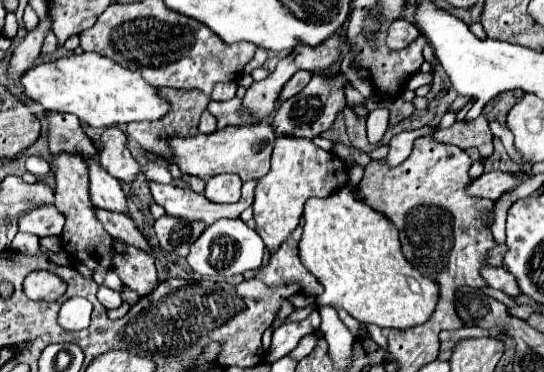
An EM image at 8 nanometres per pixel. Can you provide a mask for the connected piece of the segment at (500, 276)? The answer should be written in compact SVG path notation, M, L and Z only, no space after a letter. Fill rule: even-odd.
M485 261L485 265L481 265L481 277L485 277L485 283L491 289L499 289L511 297L519 295L515 277L505 267L495 267L495 265L489 265L489 261Z

